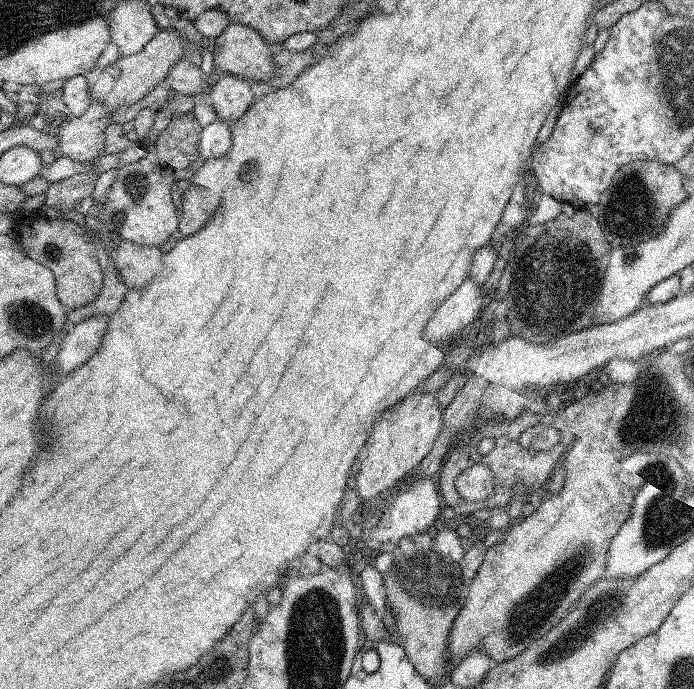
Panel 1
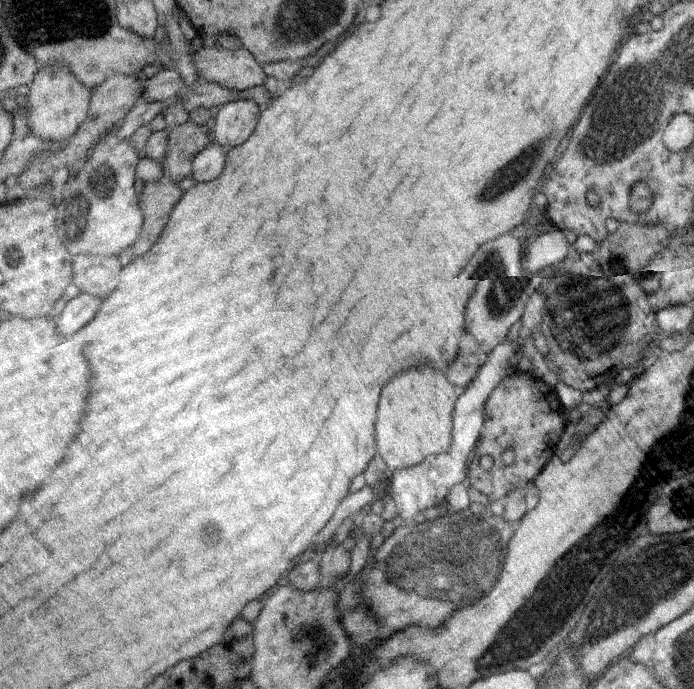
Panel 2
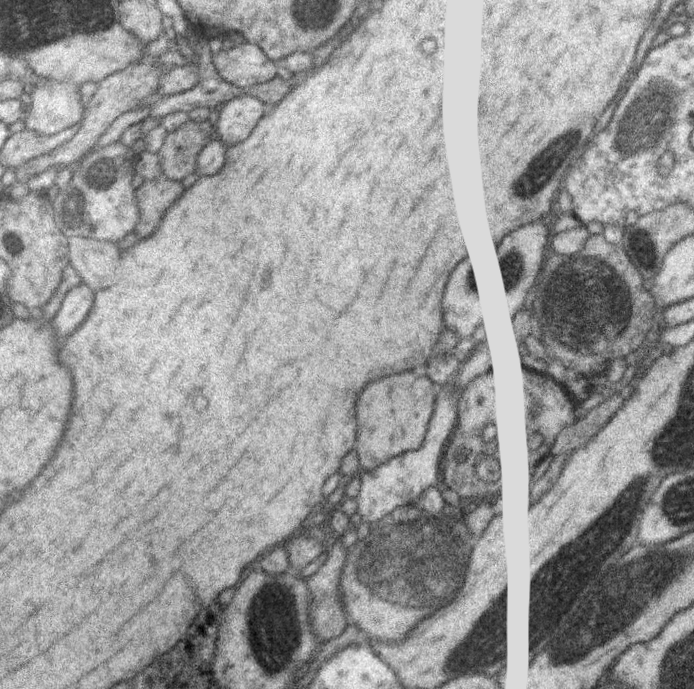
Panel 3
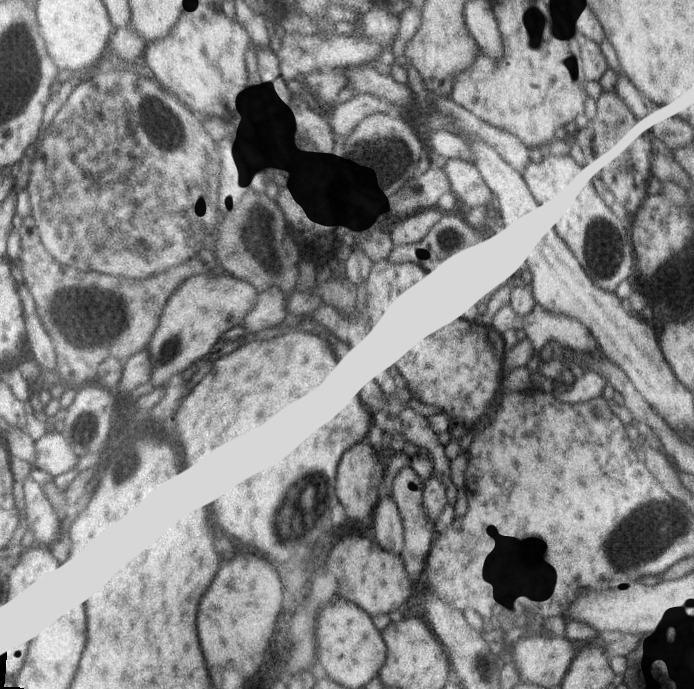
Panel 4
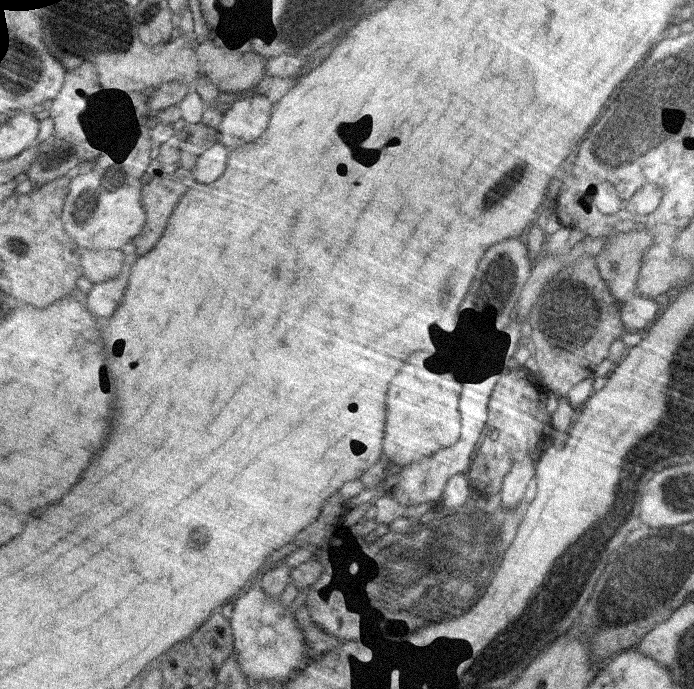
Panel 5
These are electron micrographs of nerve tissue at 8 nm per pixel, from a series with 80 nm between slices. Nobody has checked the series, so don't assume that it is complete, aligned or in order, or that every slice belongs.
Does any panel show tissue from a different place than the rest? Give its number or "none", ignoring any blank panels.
4

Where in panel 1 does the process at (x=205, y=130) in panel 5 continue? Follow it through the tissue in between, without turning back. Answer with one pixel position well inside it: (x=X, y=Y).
(x=175, y=149)

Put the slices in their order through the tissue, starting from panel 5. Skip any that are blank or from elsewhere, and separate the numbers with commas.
5, 2, 3, 1

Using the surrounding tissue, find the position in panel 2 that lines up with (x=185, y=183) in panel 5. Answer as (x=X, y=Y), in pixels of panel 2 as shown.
(x=179, y=185)

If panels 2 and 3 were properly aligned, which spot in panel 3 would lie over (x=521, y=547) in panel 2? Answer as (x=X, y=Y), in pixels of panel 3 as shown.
(x=494, y=550)

